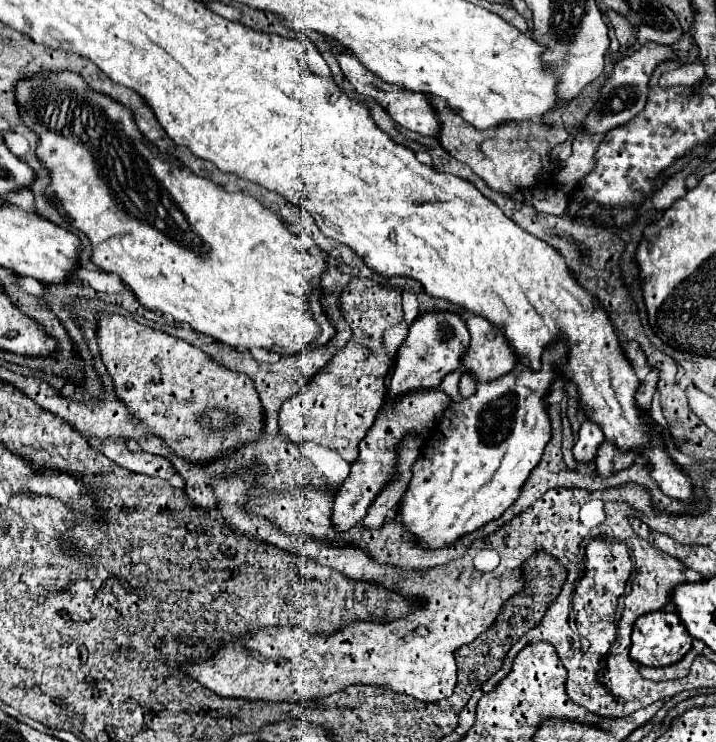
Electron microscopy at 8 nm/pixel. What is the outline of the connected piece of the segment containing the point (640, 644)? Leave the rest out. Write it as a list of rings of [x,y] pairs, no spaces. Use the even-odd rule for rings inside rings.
[[[665,611],[647,613],[639,617],[633,625],[629,655],[633,661],[647,667],[667,667],[681,661],[681,657],[691,649],[691,641],[693,637],[687,635],[685,627],[681,625],[681,619],[677,619],[675,613],[665,613]]]

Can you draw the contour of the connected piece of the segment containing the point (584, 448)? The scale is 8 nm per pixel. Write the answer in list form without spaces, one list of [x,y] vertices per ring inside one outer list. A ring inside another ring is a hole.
[[[583,421],[579,429],[579,439],[573,447],[573,457],[577,463],[591,463],[597,457],[597,449],[603,443],[603,431],[591,423]]]

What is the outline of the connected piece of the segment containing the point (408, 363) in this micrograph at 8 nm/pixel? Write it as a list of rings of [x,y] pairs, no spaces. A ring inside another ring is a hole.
[[[435,311],[419,315],[409,327],[409,335],[395,357],[395,371],[389,377],[389,397],[397,397],[405,391],[421,387],[437,387],[441,379],[461,365],[461,357],[469,343],[469,331],[465,321],[455,313]]]

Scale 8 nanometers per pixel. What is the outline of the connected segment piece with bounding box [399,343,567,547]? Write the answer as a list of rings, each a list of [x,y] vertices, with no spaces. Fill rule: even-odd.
[[[557,343],[555,347],[549,347],[549,349],[543,353],[543,365],[541,365],[539,371],[533,371],[533,369],[529,369],[529,367],[525,367],[525,365],[521,365],[521,363],[517,363],[513,371],[509,371],[509,373],[503,375],[501,379],[495,379],[495,381],[477,385],[477,391],[475,391],[473,397],[459,401],[459,403],[455,403],[453,407],[449,407],[449,411],[445,411],[445,415],[443,415],[443,425],[437,427],[437,429],[439,429],[439,431],[437,431],[437,433],[439,433],[439,439],[433,439],[427,447],[421,447],[421,453],[419,453],[417,461],[413,463],[413,479],[411,479],[411,483],[409,483],[409,487],[407,487],[405,495],[403,495],[403,499],[401,499],[401,503],[399,503],[399,519],[409,527],[409,531],[411,531],[413,535],[419,537],[419,541],[421,541],[423,545],[427,545],[427,547],[445,547],[445,545],[453,543],[455,539],[459,539],[461,535],[471,533],[471,531],[483,527],[485,523],[489,523],[489,521],[493,521],[493,519],[499,519],[501,513],[503,513],[507,507],[511,507],[511,503],[519,497],[519,491],[521,491],[523,483],[527,481],[529,473],[537,467],[537,463],[541,461],[543,449],[545,449],[545,445],[547,445],[549,439],[551,439],[549,417],[547,417],[547,413],[545,413],[545,397],[547,397],[547,391],[549,391],[551,383],[555,381],[553,365],[555,365],[555,363],[563,363],[563,361],[565,361],[565,355],[567,355],[565,343]]]

